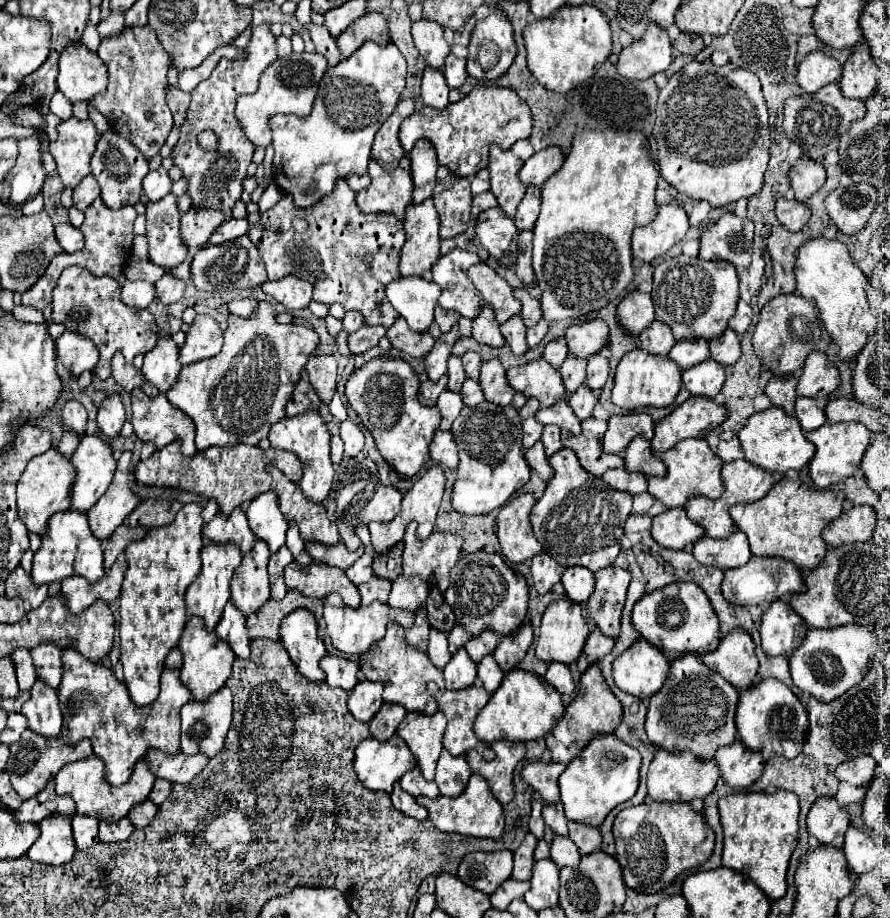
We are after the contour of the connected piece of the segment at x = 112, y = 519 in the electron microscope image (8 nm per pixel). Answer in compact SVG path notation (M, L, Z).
M123 452L117 460L115 478L109 490L99 498L97 506L93 506L87 512L89 526L95 538L99 538L101 542L107 540L113 534L113 530L117 530L117 526L123 524L131 510L139 504L139 498L129 488L129 462L131 454Z

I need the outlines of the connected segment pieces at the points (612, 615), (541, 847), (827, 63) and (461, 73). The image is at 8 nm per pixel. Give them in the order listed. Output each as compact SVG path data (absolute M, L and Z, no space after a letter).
M603 568L595 572L595 590L587 600L587 616L609 638L619 638L621 612L625 606L631 574L621 568Z
M545 828L545 838L543 838L543 840L539 840L539 844L537 844L537 850L535 850L535 860L541 860L541 858L549 858L551 840L553 840L553 832L549 832L549 830Z
M821 50L805 56L797 72L797 82L803 88L803 92L817 92L825 84L833 84L839 80L841 80L839 62Z
M449 54L445 60L445 78L447 78L447 86L449 88L461 88L465 78L467 78L467 70L465 70L465 58L457 58L455 54Z

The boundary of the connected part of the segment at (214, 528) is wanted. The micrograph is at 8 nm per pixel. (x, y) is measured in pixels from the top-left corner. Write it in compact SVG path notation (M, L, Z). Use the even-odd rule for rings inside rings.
M235 508L229 518L217 514L205 528L203 536L217 544L237 544L241 554L247 554L255 546L255 536L249 530L247 516L241 508Z

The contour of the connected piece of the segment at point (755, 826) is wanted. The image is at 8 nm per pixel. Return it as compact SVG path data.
M777 790L773 794L739 792L721 798L719 814L725 832L723 866L737 872L741 872L743 866L747 876L757 882L757 886L761 886L767 898L783 898L787 892L787 864L797 846L797 796L785 790Z

